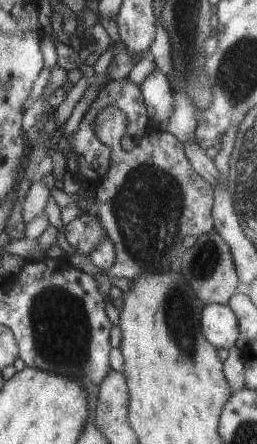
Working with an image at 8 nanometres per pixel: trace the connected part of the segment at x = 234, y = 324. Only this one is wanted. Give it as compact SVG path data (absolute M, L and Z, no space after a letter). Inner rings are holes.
M206 304L202 311L203 335L217 349L230 349L240 336L239 322L228 304Z

